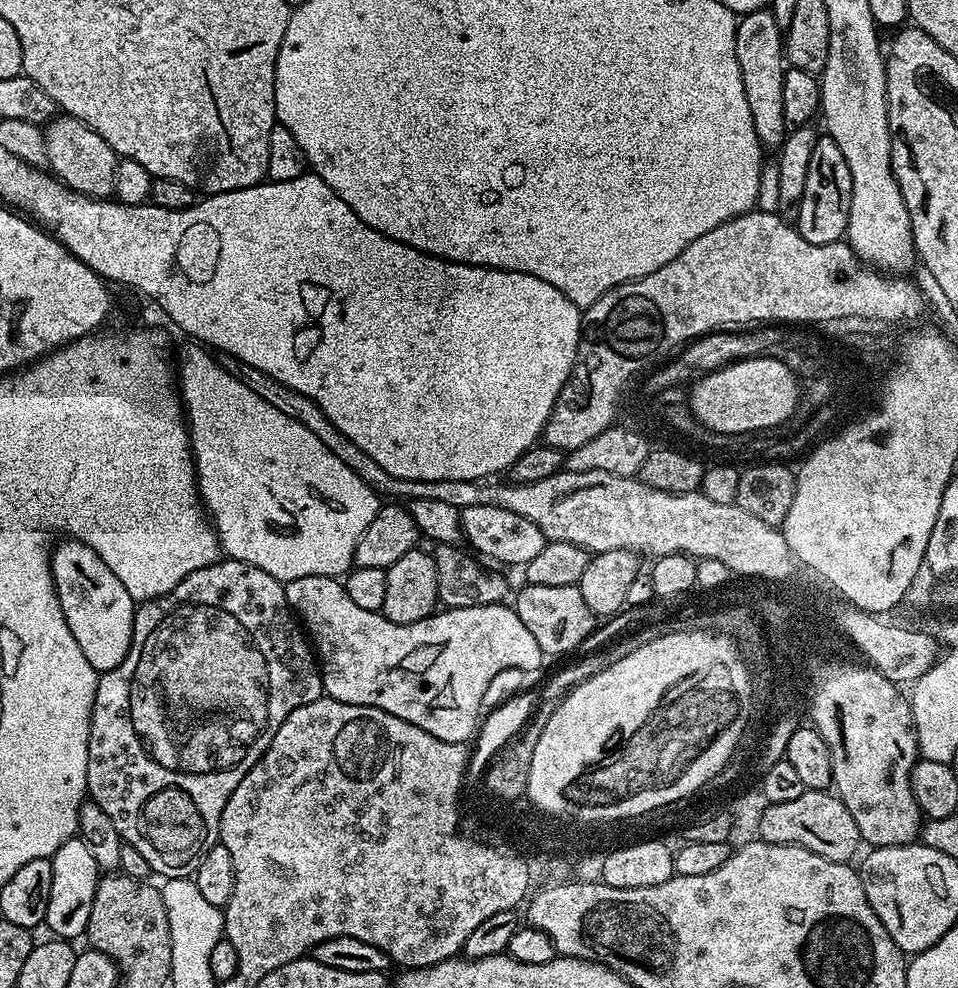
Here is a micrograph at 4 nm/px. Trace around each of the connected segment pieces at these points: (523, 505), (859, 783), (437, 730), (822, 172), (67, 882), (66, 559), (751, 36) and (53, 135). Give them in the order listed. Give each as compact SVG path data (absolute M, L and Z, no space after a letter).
M221 355L219 357L220 365L225 368L230 374L234 374L234 378L241 380L246 386L250 386L250 390L254 390L254 394L258 394L258 398L270 402L270 406L274 406L274 410L286 414L286 418L294 418L294 422L302 422L302 426L306 426L306 430L310 430L310 434L322 442L322 446L326 446L326 450L330 450L330 454L334 454L337 458L342 458L342 462L346 462L346 466L350 466L350 470L354 470L354 474L358 474L358 478L362 478L362 482L366 482L366 486L370 486L376 491L377 496L381 498L395 498L400 502L411 502L418 499L433 499L435 501L446 502L447 505L454 506L458 509L466 506L482 506L483 504L497 504L499 508L506 510L514 510L514 514L522 514L522 518L530 518L530 522L534 522L534 526L538 526L538 530L542 530L545 541L557 540L558 542L570 542L574 546L584 549L589 554L598 552L605 552L606 550L630 550L637 554L645 554L649 552L649 557L655 558L657 556L669 556L675 552L683 552L685 556L699 558L705 560L706 558L716 558L718 562L722 562L727 566L729 573L740 576L747 576L753 578L757 573L763 576L784 576L787 575L787 562L793 558L792 551L788 548L788 543L784 537L783 531L779 527L761 522L759 518L754 518L754 514L746 514L746 510L739 508L736 503L723 504L722 502L710 502L710 498L701 496L699 491L695 492L663 492L662 490L654 490L650 486L646 486L639 478L630 476L619 476L618 474L606 474L602 470L586 470L585 472L569 472L561 470L558 474L554 474L550 478L542 478L542 482L530 482L529 484L518 484L507 482L508 484L492 484L496 482L477 482L474 480L411 480L410 478L394 478L390 474L386 474L386 470L382 470L382 466L378 466L378 462L374 462L374 458L370 458L370 454L366 454L366 450L362 450L362 446L354 446L354 442L350 442L350 438L346 438L346 434L342 434L334 426L334 422L330 422L330 418L326 418L326 414L322 414L322 410L310 398L306 398L306 394L298 394L298 390L290 390L290 386L282 386L282 382L278 382L274 378L270 378L268 374L262 374L262 370L254 370L254 366L246 366L238 358L233 356Z
M832 662L825 666L821 673L815 675L814 686L816 686L817 692L812 696L813 721L811 720L811 723L814 725L816 731L820 733L821 738L824 739L826 746L830 750L832 783L834 785L835 795L839 796L840 801L846 806L846 810L850 810L850 814L860 831L861 841L872 848L911 844L922 832L922 813L916 804L916 799L912 794L912 787L910 786L910 778L912 777L911 770L918 759L916 730L912 727L912 710L909 701L905 697L904 700L900 697L901 689L897 685L893 684L891 680L887 680L877 668L865 666L863 663L860 664L833 664Z
M330 576L294 578L284 584L284 593L314 645L327 699L386 710L386 714L394 714L394 718L402 718L446 742L462 744L477 735L478 730L472 727L472 720L477 720L476 707L487 697L486 686L496 674L510 667L522 671L545 667L546 657L534 634L526 630L515 607L504 602L437 610L424 620L399 624L387 620L383 611L361 610L346 594L343 583Z
M827 134L821 135L813 148L813 154L810 155L805 190L794 217L796 231L802 234L802 238L806 238L806 242L815 244L843 241L848 231L851 197L850 166L846 166L846 158L842 158L842 150L838 150L832 137Z
M79 838L67 840L50 859L50 902L46 902L44 924L53 937L72 942L75 936L83 937L87 933L90 906L94 906L94 894L102 873L94 862L94 854L86 850L86 842Z
M65 540L65 544L57 543L50 552L52 581L66 626L82 649L84 661L96 673L103 674L117 668L130 650L137 605L132 596L126 594L126 586L118 582L116 569L111 568L107 560L98 558L81 540Z
M767 7L757 12L745 12L736 22L735 53L739 70L742 71L743 90L750 114L753 115L755 133L766 148L779 147L786 136L782 114L782 82L786 71L783 58L784 36L774 14Z
M67 114L57 115L56 119L48 121L43 129L46 144L46 154L48 155L48 165L51 175L66 188L71 188L74 192L80 192L83 196L90 196L93 200L102 200L111 197L116 190L116 166L118 157L115 150L106 143L97 132L90 130L77 116Z

